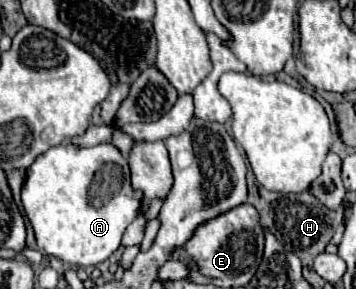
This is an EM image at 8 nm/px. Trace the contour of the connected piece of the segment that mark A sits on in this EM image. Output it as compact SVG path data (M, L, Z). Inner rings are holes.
M72 144L52 146L28 168L26 182L22 186L22 204L34 228L38 248L76 266L96 266L108 260L120 248L124 230L136 220L142 208L140 198L136 198L130 186L128 162L112 144L98 144L92 148L76 148ZM108 162L122 168L124 182L108 204L92 206L88 202L88 186L94 174Z

